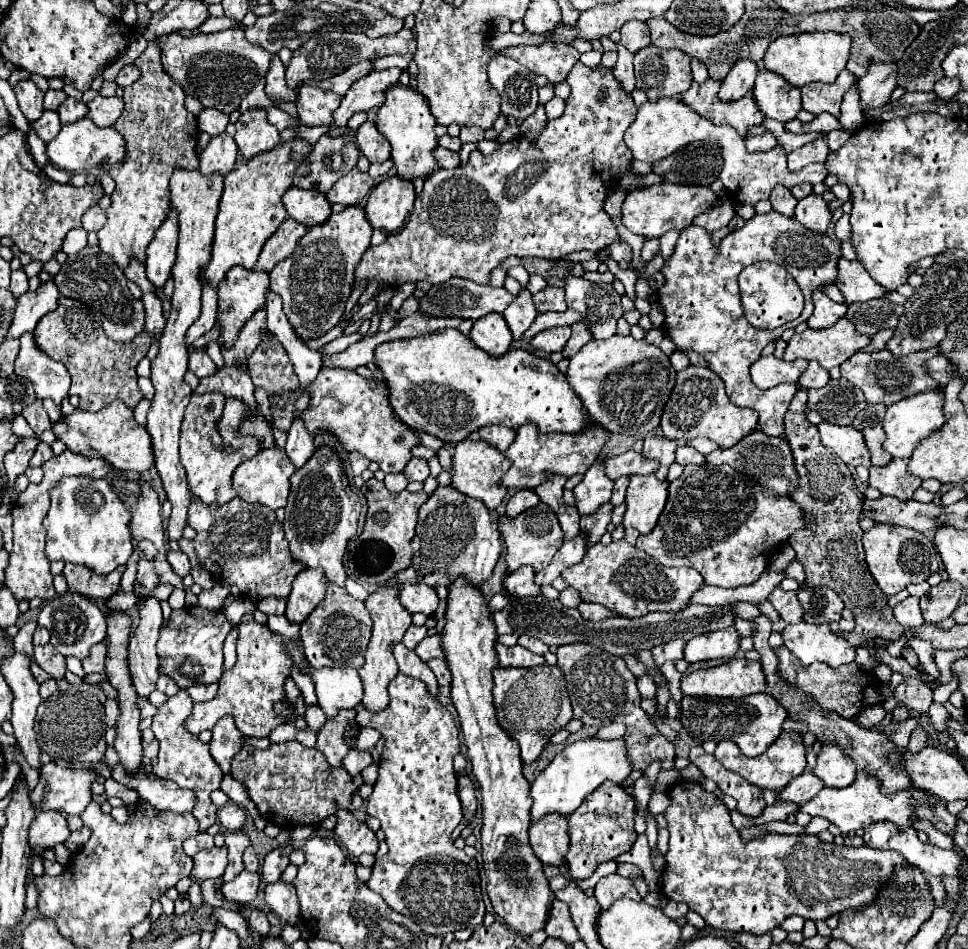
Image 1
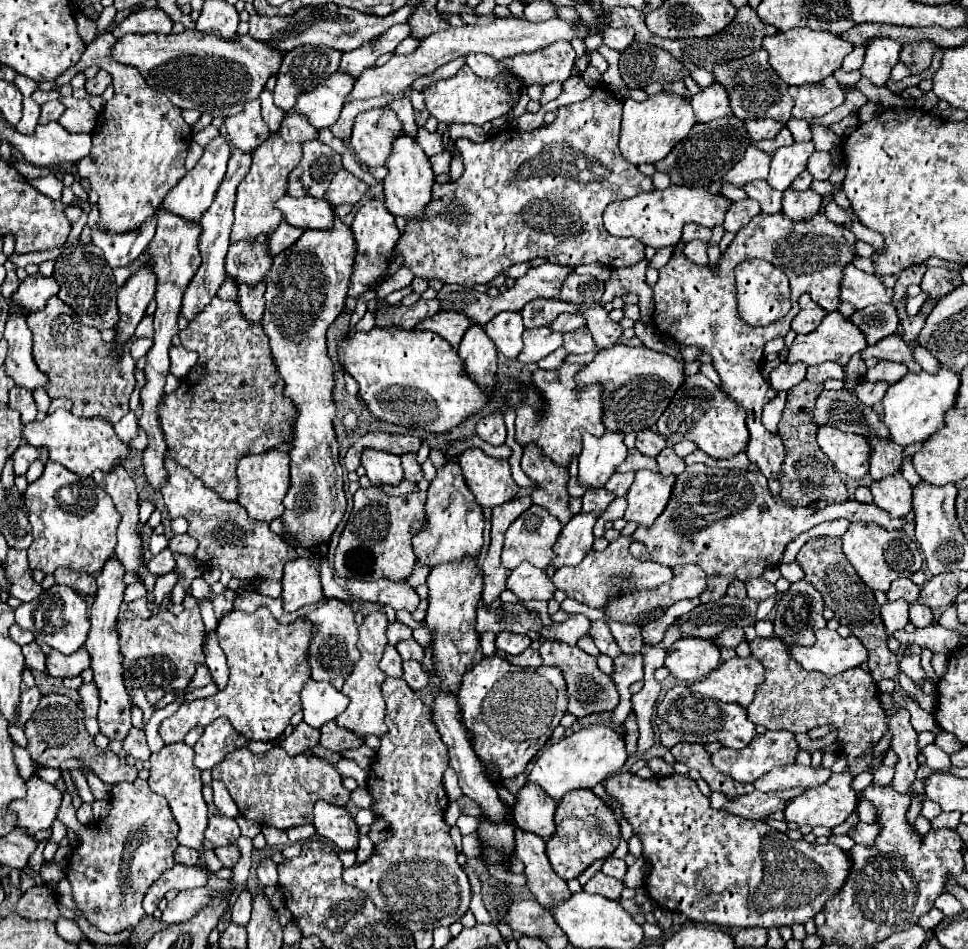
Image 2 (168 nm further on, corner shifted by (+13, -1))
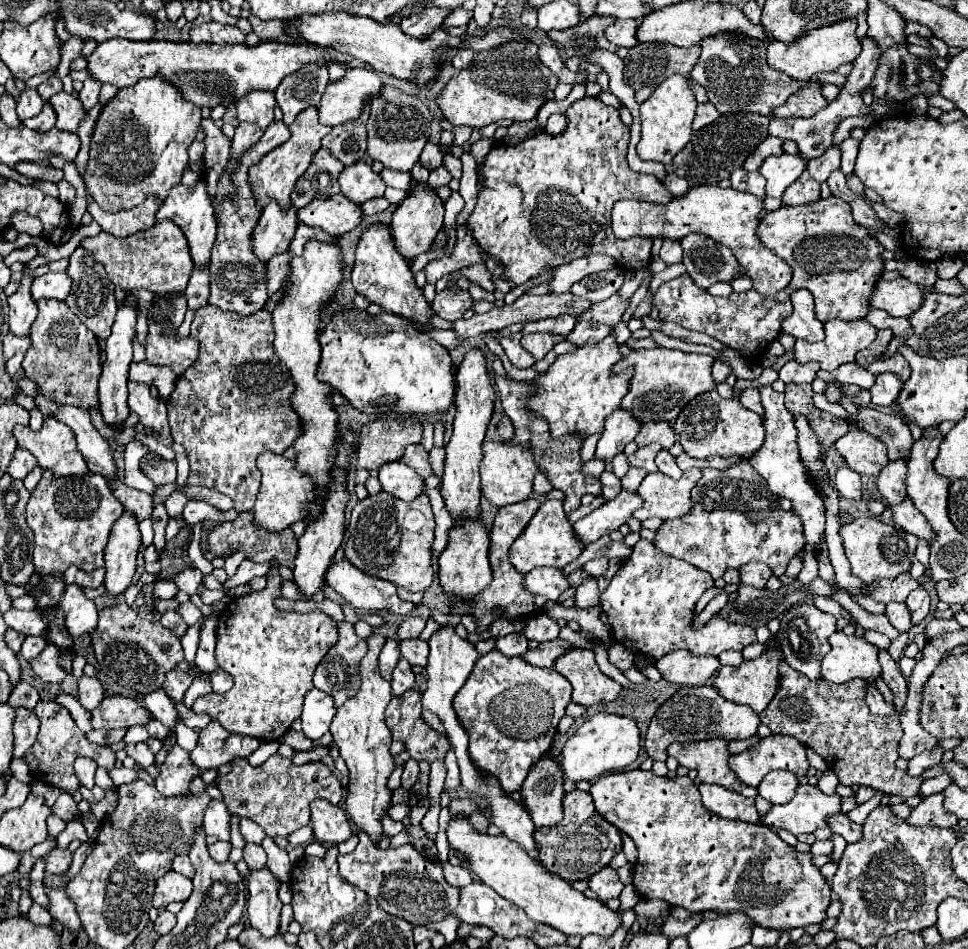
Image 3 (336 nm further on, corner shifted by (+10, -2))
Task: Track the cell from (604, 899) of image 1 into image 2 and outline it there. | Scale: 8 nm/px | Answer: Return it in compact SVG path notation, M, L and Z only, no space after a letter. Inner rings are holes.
M597 872L583 888L587 894L601 894L609 900L617 900L621 898L621 890L623 890L623 882L611 878L611 876L605 876L603 872Z

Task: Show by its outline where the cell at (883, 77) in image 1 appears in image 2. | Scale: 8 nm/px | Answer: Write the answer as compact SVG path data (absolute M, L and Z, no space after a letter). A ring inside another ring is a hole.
M877 38L867 44L865 60L861 66L861 76L869 78L875 86L885 86L893 66L899 62L899 42Z

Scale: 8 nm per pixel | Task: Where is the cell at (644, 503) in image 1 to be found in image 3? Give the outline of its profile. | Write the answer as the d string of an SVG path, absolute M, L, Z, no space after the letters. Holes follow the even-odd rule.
M700 469L682 473L678 481L662 473L650 473L638 487L638 495L642 497L644 505L634 513L634 517L640 521L650 517L660 517L664 521L684 517L692 509L690 491L698 477L702 477Z

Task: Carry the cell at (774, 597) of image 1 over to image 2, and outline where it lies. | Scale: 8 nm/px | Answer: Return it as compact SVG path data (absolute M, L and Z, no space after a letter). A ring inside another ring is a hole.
M755 578L755 580L747 580L747 596L751 596L751 600L767 600L771 596L777 594L775 586L763 578Z

